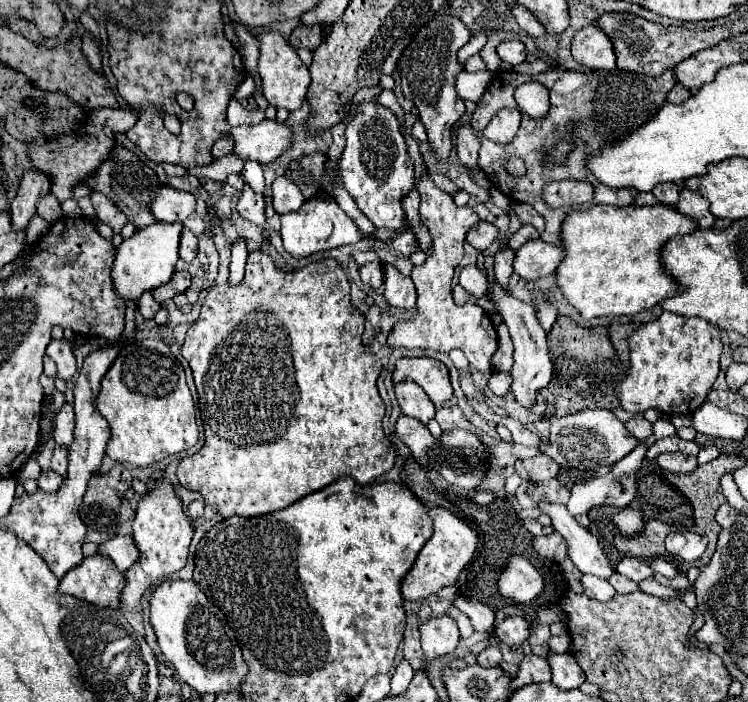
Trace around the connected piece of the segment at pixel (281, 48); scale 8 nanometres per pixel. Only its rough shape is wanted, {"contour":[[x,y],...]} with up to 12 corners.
{"contour":[[274,29],[256,35],[262,95],[296,111],[310,75]]}

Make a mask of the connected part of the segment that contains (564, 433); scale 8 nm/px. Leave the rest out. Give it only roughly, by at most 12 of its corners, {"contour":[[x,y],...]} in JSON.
{"contour":[[608,409],[554,417],[546,455],[594,471],[638,441]]}

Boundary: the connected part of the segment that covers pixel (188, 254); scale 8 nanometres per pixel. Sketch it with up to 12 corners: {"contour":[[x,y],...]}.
{"contour":[[190,229],[182,231],[180,257],[192,263],[198,239]]}

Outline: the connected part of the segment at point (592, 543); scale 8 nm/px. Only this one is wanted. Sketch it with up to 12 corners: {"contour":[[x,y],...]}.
{"contour":[[538,501],[540,513],[568,541],[568,557],[588,575],[612,567],[598,539],[564,505]]}

